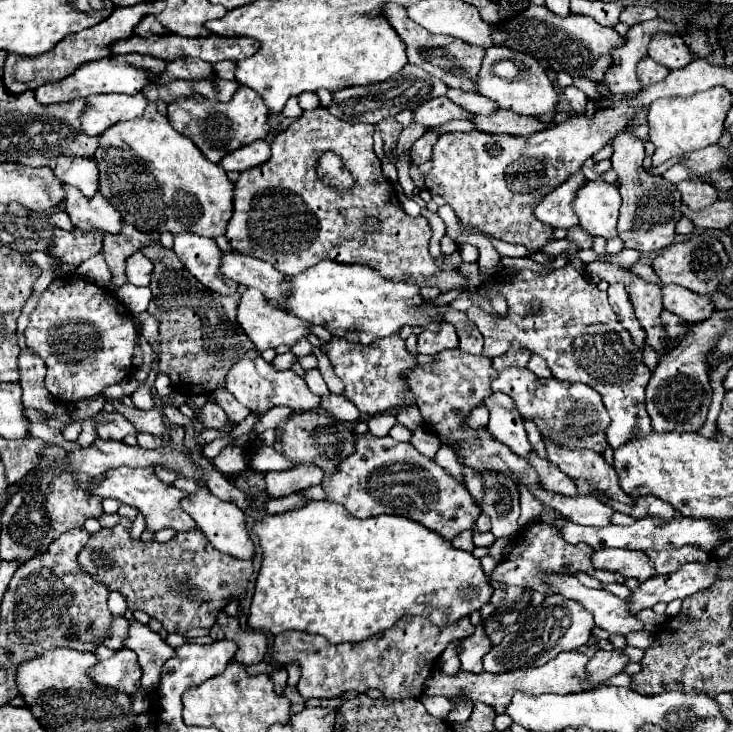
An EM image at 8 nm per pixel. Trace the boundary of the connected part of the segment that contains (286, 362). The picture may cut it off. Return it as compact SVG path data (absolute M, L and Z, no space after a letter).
M284 353L284 355L276 355L274 359L272 359L272 365L274 365L274 369L278 369L278 371L284 371L284 369L290 369L290 365L296 361L296 357L292 355L292 353Z

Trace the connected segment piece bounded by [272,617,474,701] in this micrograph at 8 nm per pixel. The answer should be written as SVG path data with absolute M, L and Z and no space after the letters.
M402 617L396 625L384 633L370 637L368 641L348 645L332 645L320 635L308 635L304 631L284 631L274 637L272 659L278 665L300 663L302 675L298 681L298 691L302 697L338 697L350 691L366 693L370 687L376 687L384 693L386 699L420 699L424 681L434 669L436 659L444 653L448 643L462 641L474 633L474 625L466 617L450 629L440 629L424 617Z

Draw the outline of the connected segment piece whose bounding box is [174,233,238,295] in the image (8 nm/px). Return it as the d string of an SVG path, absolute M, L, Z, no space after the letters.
M178 233L174 235L174 251L182 265L210 291L220 295L232 295L238 289L238 283L228 281L220 273L220 257L222 251L218 249L214 239L196 237L194 233Z

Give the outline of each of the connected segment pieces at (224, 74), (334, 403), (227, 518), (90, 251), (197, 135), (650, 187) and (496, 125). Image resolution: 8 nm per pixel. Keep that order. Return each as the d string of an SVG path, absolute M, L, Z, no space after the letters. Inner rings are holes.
M222 61L220 65L214 65L216 69L216 75L220 79L234 79L234 71L236 71L236 65L230 63L230 61Z
M326 395L326 397L322 397L320 407L324 411L328 411L333 417L336 417L338 421L358 421L358 417L360 417L358 407L354 403L350 403L342 395Z
M202 487L200 491L192 493L188 499L182 501L182 509L196 521L198 529L208 537L208 541L212 541L212 545L216 545L216 549L220 549L222 553L228 553L236 559L254 557L254 541L250 539L250 535L246 531L246 517L236 505L214 497L208 491L208 487Z
M56 229L50 241L50 253L60 257L64 263L78 267L80 263L102 251L102 237L104 233L100 231L84 233L82 229L74 231Z
M240 87L236 91L234 99L228 101L228 105L222 105L220 101L210 101L210 99L204 99L198 95L170 103L168 121L178 133L190 137L196 143L196 147L206 155L206 159L210 159L212 163L222 161L228 153L244 147L244 145L264 139L270 131L268 107L266 107L264 99L248 87ZM226 107L228 107L228 115L224 113Z
M622 131L614 141L614 155L612 155L612 169L618 173L620 179L620 221L618 221L618 237L624 241L626 249L636 249L640 253L660 251L672 245L676 233L674 227L680 221L682 201L676 187L660 175L650 175L644 171L644 143L632 137L628 131Z
M496 111L494 115L476 115L476 129L484 133L508 133L508 135L532 135L544 131L550 125L542 123L538 117L518 115L512 111Z

